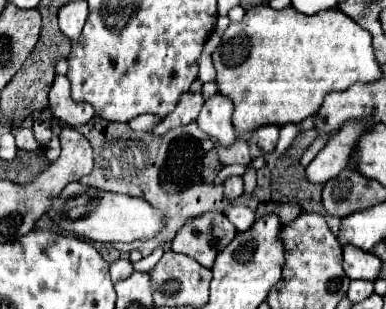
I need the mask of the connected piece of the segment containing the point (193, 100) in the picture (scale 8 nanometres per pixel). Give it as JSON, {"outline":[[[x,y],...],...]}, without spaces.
{"outline":[[[195,81],[195,83],[189,87],[189,91],[179,97],[179,103],[175,105],[175,109],[173,109],[163,121],[159,121],[159,123],[151,129],[151,133],[157,135],[157,137],[161,137],[161,135],[165,135],[169,129],[173,129],[173,127],[181,127],[181,125],[193,123],[193,121],[197,119],[201,107],[203,107],[201,81]]]}

